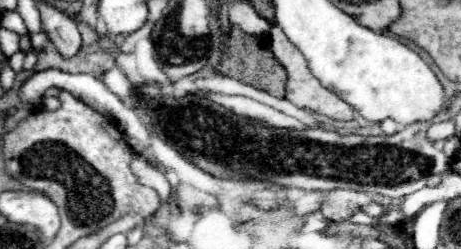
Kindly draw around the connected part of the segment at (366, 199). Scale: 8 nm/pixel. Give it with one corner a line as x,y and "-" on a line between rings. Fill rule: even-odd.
335,189
327,195
327,201
323,203
323,215
331,221
345,221
365,203
371,203
371,197
365,193

